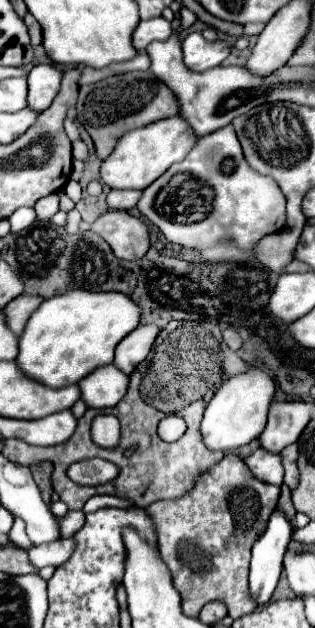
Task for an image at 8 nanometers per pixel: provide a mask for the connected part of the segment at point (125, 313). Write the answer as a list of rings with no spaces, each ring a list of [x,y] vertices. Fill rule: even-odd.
[[[71,290],[61,296],[53,296],[43,300],[43,304],[33,312],[27,320],[23,334],[19,336],[19,356],[17,366],[29,380],[37,380],[49,388],[65,388],[69,384],[77,384],[81,378],[91,374],[95,368],[113,362],[115,346],[139,324],[139,306],[121,292],[87,292],[87,290]]]

